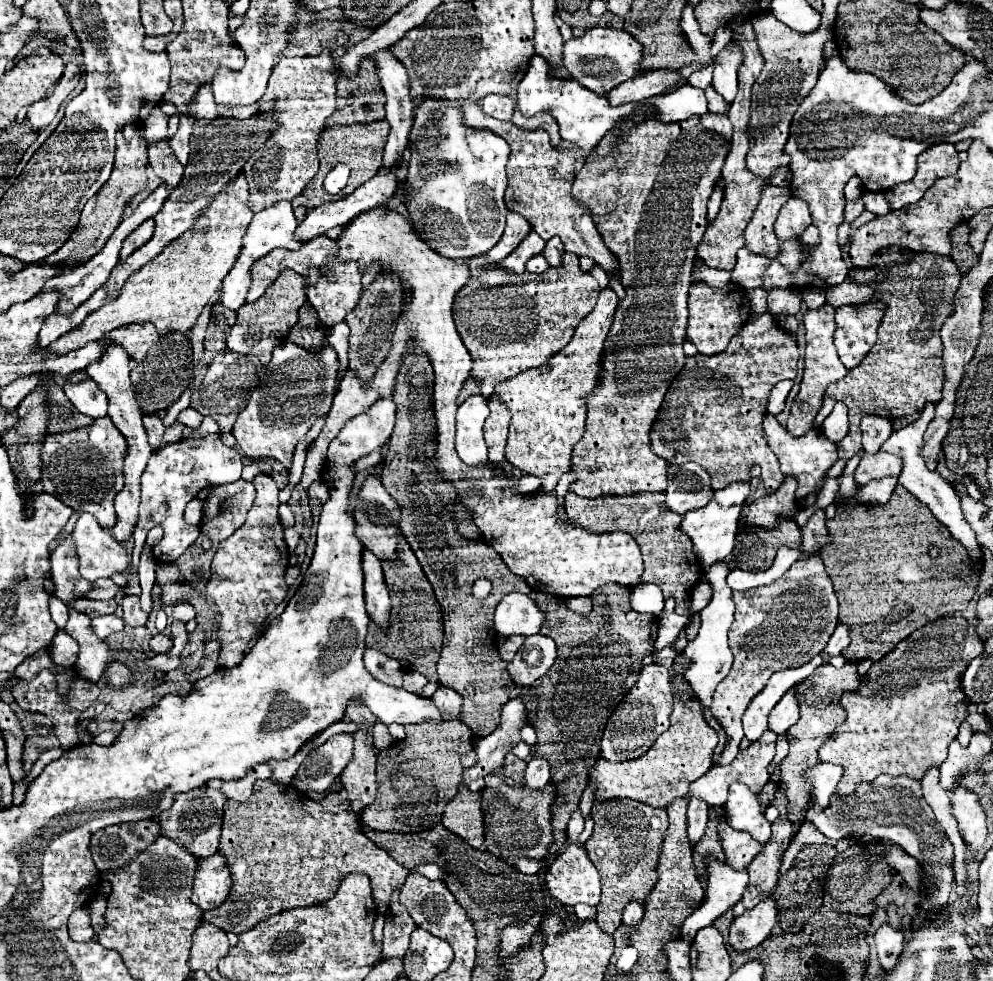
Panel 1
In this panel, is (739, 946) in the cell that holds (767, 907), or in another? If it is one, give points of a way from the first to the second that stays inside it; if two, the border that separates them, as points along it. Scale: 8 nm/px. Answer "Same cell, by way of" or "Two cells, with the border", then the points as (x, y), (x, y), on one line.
Same cell, by way of (749, 943)

